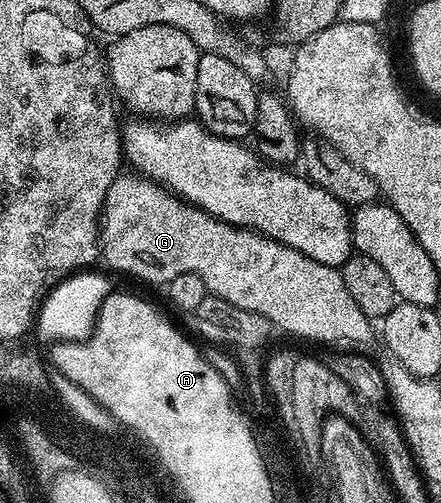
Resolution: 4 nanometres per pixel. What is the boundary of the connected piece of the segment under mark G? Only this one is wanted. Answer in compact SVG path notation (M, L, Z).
M128 171L110 183L110 191L104 196L104 212L100 214L100 251L102 261L120 273L129 273L140 281L163 286L175 276L193 273L202 279L207 292L214 297L234 303L244 311L266 315L266 319L277 330L292 337L305 337L320 345L329 345L332 351L348 351L353 347L364 347L372 337L373 322L354 303L339 268L323 265L281 241L275 241L257 233L255 229L240 229L210 215L205 209L189 205L177 197L171 189L164 188L159 181Z

